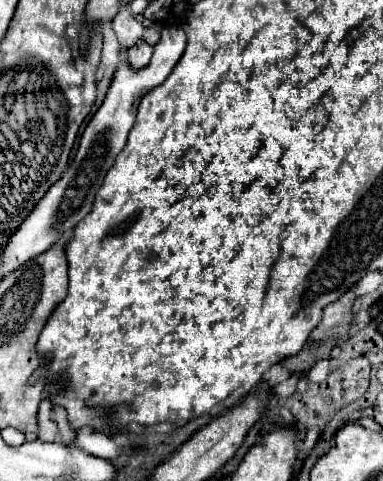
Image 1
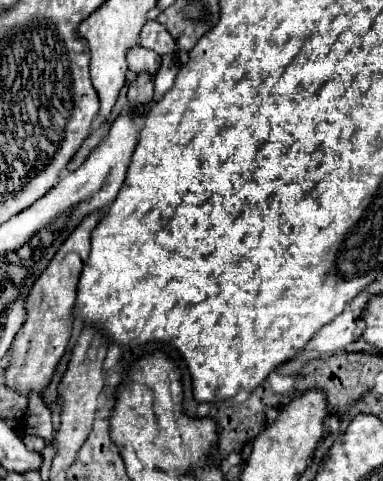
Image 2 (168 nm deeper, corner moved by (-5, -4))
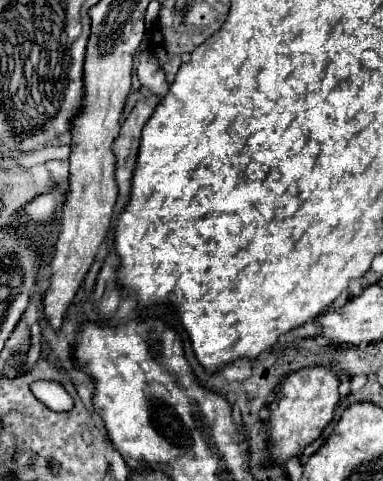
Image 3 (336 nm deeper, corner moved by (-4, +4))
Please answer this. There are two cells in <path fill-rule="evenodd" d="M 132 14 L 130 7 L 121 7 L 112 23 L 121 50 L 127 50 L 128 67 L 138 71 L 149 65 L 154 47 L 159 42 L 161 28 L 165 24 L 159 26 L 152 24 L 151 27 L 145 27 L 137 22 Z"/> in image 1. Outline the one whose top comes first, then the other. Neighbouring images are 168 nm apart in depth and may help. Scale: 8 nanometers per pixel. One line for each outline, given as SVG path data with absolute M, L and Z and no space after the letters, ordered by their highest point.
M121 7L115 19L112 20L113 30L117 35L121 50L137 46L140 43L147 43L156 47L159 42L161 28L165 24L152 24L151 27L145 27L142 23L137 22L130 12L130 7Z
M140 43L137 46L127 50L127 63L128 67L138 71L139 69L146 68L152 58L154 46L147 43Z

